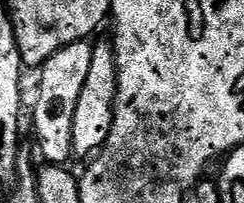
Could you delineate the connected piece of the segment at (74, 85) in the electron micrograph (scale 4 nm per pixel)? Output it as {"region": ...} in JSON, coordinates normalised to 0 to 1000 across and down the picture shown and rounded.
{"region":[[[348,202],[270,222],[205,300],[160,335],[164,473],[148,488],[148,655],[164,675],[164,744],[180,759],[176,798],[197,813],[262,813],[299,778],[307,542],[336,478],[340,424],[369,379],[377,300],[373,207]]]}

